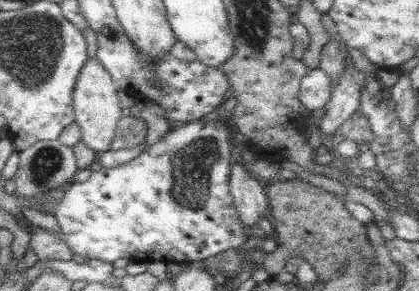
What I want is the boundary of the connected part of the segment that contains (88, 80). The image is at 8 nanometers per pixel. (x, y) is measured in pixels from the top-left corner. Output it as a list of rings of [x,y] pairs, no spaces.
[[[89,57],[76,77],[73,98],[74,121],[82,131],[82,141],[97,155],[110,149],[119,119],[127,113],[123,110],[114,81],[96,57]]]

